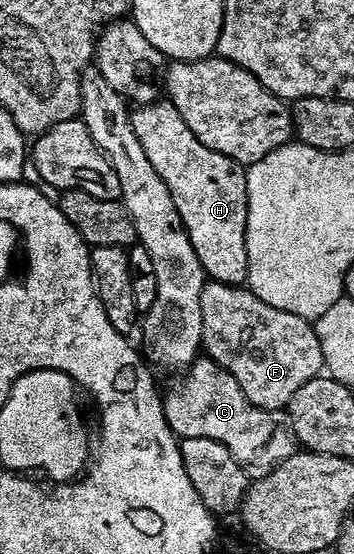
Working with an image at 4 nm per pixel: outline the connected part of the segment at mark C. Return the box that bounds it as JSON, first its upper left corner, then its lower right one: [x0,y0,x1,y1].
[162,357,296,479]

